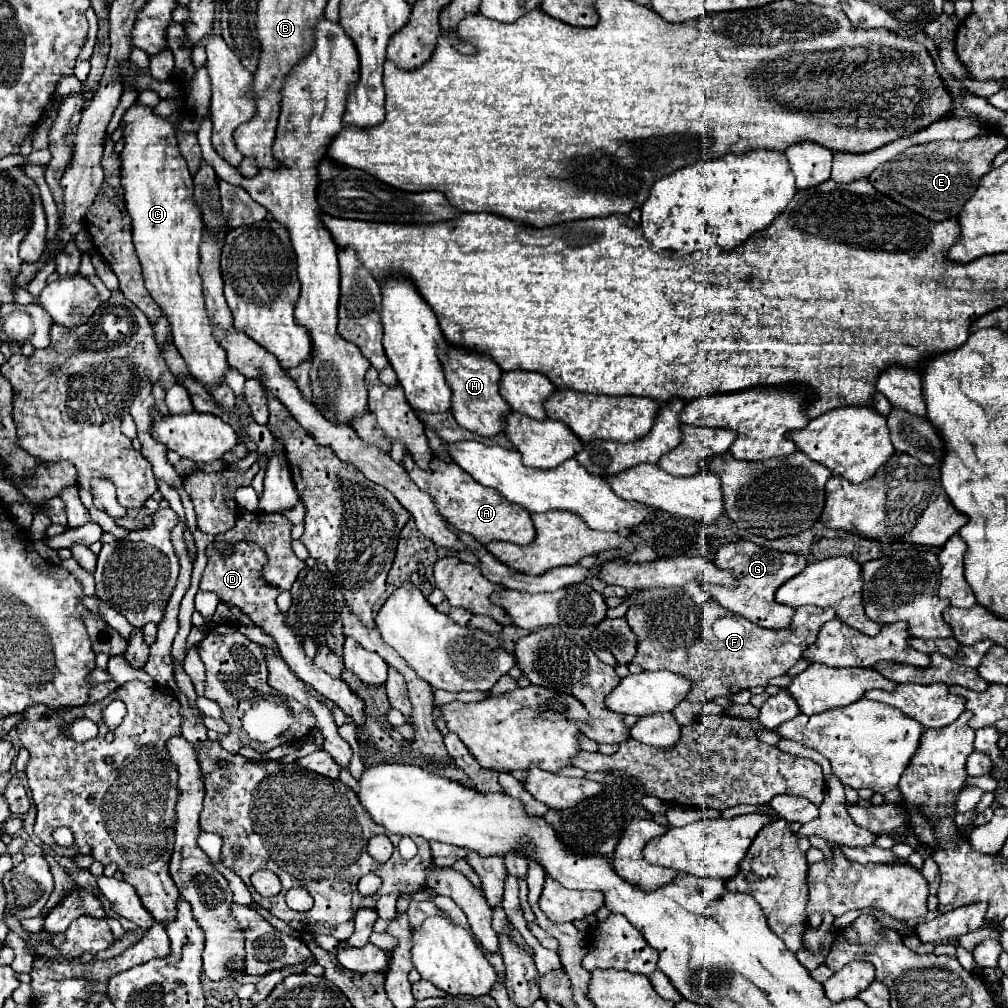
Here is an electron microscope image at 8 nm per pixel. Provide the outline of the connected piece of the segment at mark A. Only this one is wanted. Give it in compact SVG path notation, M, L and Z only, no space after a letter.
M405 452L401 466L409 474L409 478L419 486L419 490L427 492L433 498L441 516L445 516L461 532L469 532L481 544L489 544L493 540L503 540L503 542L513 542L513 544L525 546L535 540L535 528L533 528L531 516L525 508L511 504L499 492L493 492L491 488L477 484L455 462L443 462L439 458L433 458L429 464L429 470L421 470L413 462L413 458L409 458L409 452Z

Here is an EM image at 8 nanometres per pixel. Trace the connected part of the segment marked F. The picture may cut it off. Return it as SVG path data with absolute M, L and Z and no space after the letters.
M697 580L685 584L683 588L639 590L629 594L627 598L631 600L631 606L625 612L625 620L631 626L633 634L637 636L637 654L633 658L635 664L639 664L643 670L669 670L689 678L693 682L685 698L689 702L713 702L719 696L735 694L751 686L767 686L771 678L787 674L787 670L803 656L805 648L817 640L821 626L835 618L833 608L801 606L795 610L789 628L767 630L719 606Z

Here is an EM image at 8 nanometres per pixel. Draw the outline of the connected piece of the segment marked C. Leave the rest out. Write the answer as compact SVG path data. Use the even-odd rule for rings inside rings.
M133 104L123 114L123 150L121 150L121 184L125 190L125 204L127 212L133 220L133 244L139 256L139 262L143 266L143 278L145 288L151 292L153 300L161 306L163 314L167 316L171 324L173 344L177 346L179 354L189 366L189 372L193 378L205 386L215 386L217 382L223 382L223 372L229 368L225 350L221 348L219 340L215 338L213 322L209 320L209 314L205 312L205 300L203 300L203 280L199 276L199 246L201 246L201 234L203 234L203 218L201 210L193 200L193 176L187 170L187 162L179 154L177 138L175 138L175 126L169 122L169 118L161 118L153 114L151 106Z

